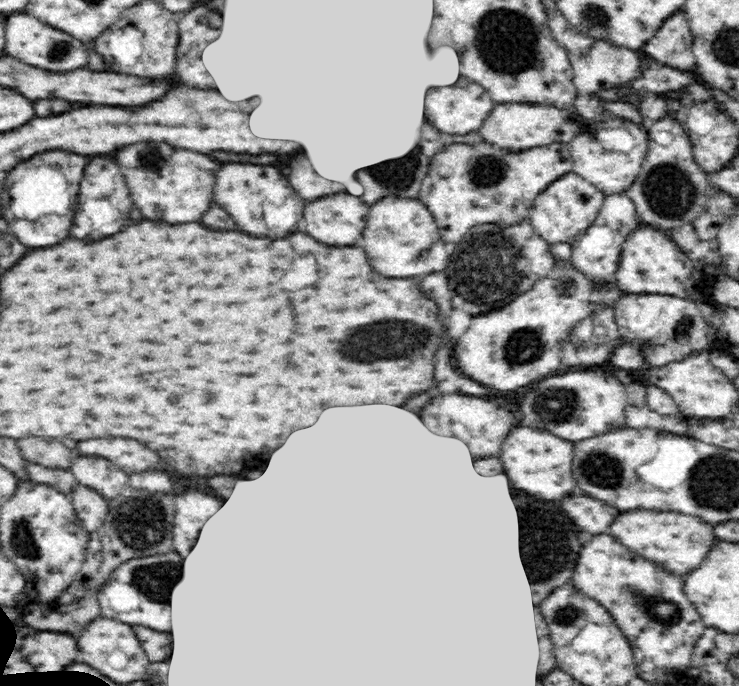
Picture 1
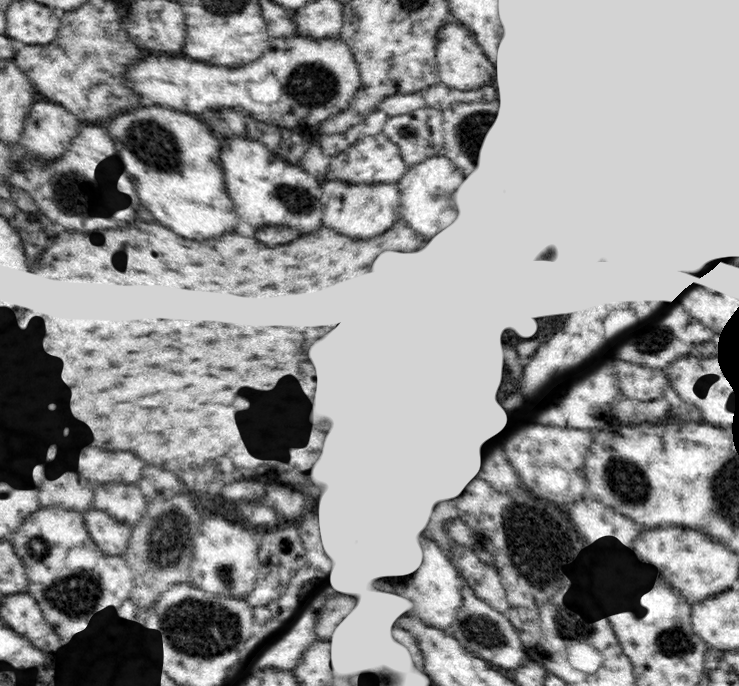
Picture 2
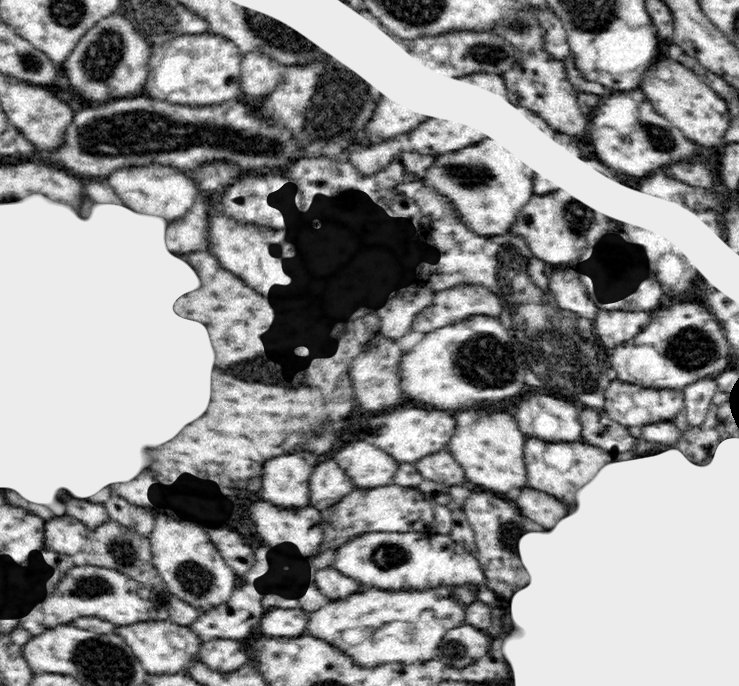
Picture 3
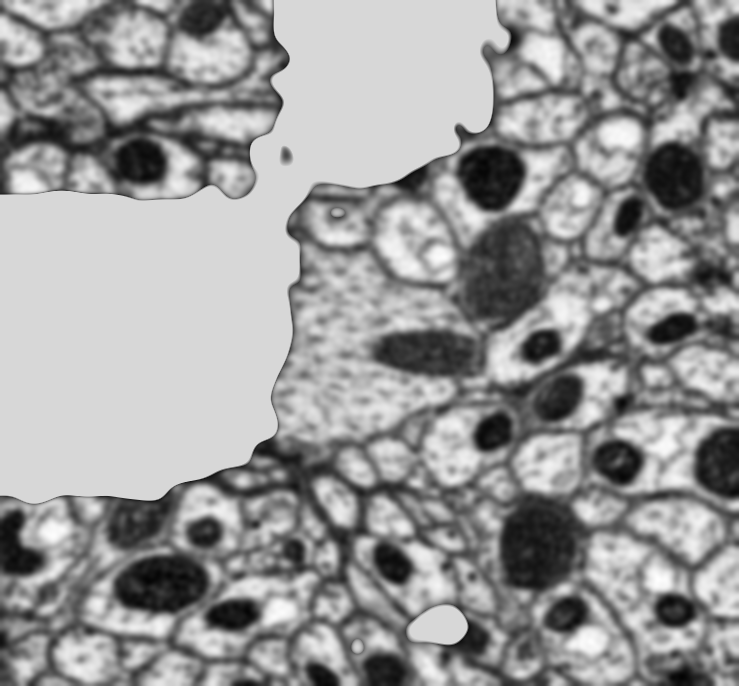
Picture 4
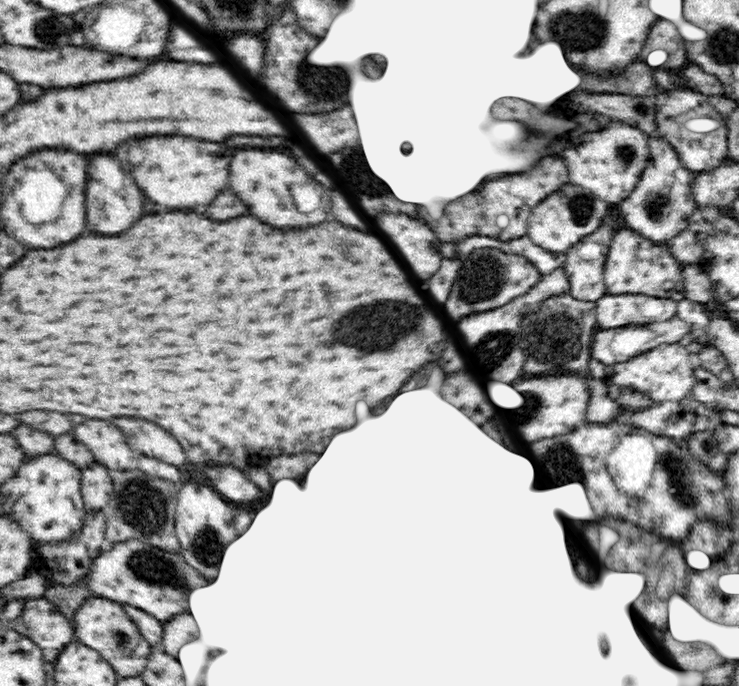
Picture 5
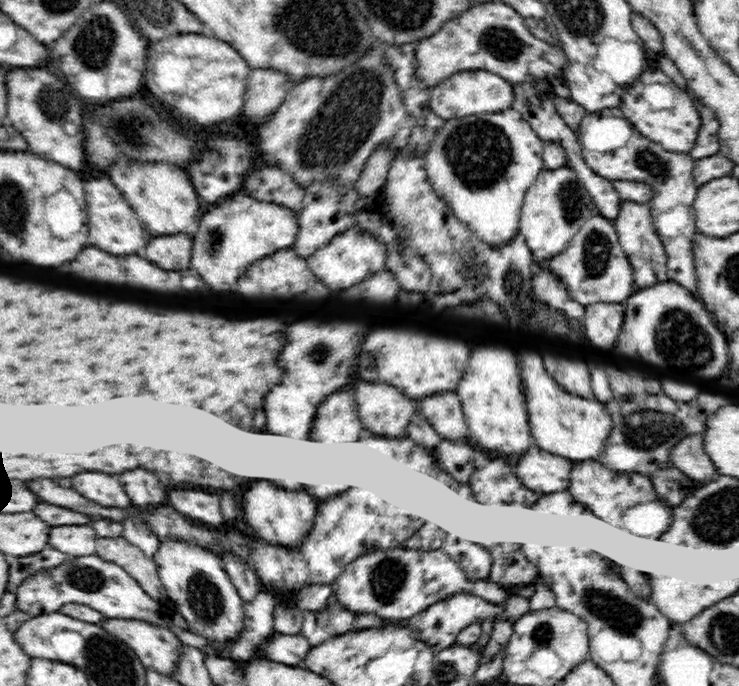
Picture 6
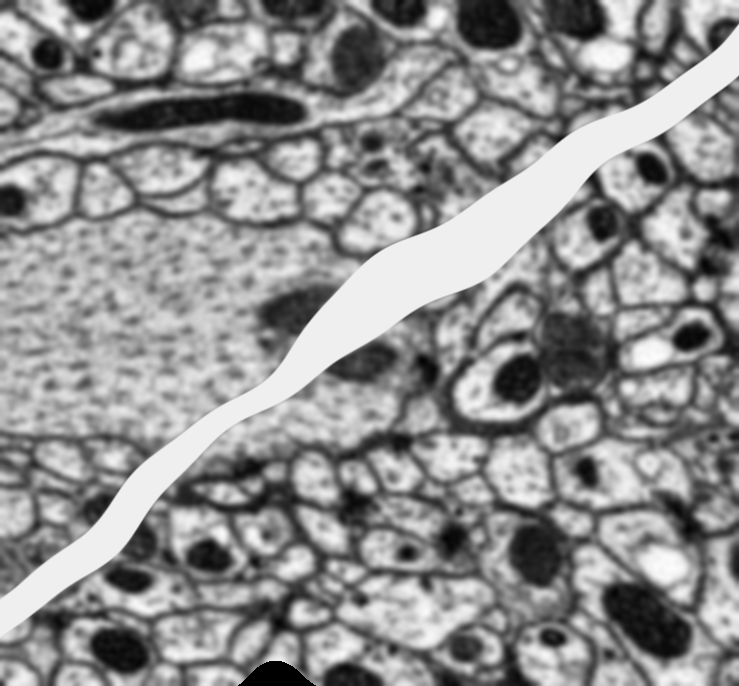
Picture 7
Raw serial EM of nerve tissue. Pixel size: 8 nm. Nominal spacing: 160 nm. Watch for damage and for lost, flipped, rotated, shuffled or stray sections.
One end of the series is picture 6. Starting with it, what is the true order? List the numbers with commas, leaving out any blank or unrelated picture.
6, 3, 7, 5, 1, 4, 2

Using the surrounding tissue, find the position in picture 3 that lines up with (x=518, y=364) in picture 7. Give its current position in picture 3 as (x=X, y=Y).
(x=491, y=342)

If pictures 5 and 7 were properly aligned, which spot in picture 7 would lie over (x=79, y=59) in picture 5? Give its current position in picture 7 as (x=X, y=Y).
(x=88, y=83)

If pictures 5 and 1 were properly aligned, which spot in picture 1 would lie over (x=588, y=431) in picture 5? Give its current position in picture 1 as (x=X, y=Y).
(x=620, y=436)

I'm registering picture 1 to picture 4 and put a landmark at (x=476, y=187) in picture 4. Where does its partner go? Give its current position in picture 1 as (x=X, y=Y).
(x=466, y=178)

